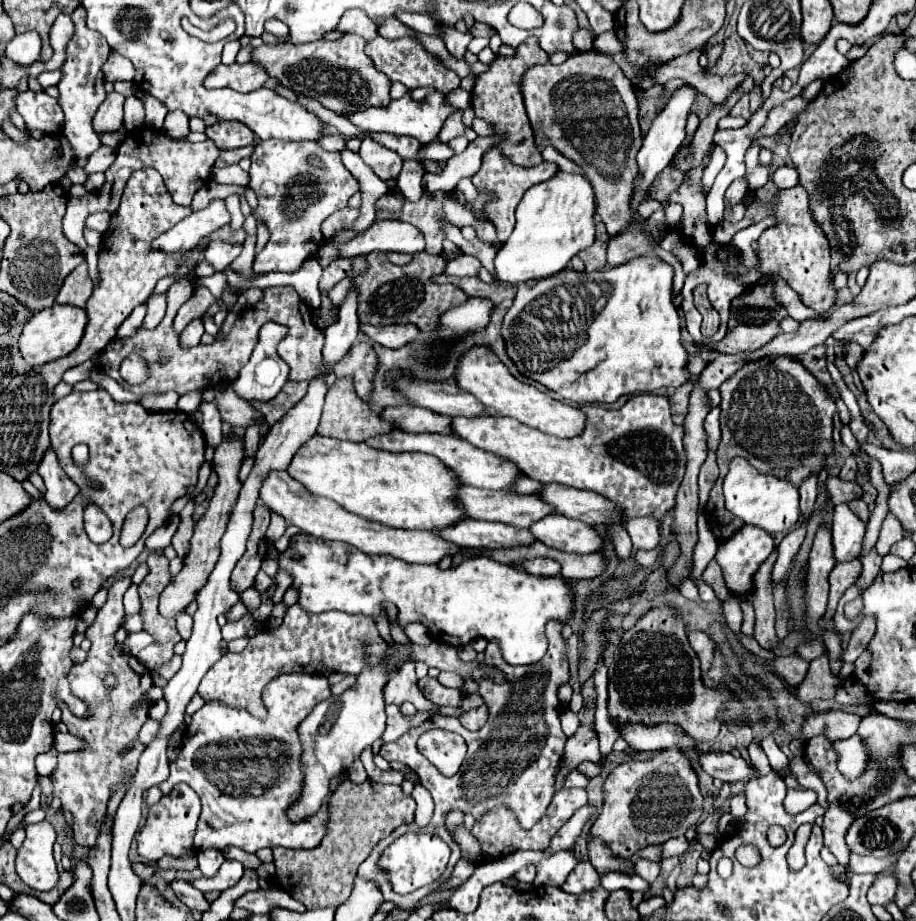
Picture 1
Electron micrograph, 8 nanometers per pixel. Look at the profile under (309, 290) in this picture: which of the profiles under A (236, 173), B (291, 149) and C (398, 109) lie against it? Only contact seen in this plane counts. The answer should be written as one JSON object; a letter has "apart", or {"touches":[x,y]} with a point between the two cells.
{"A":"apart","B":{"touches":[282,271]},"C":"apart"}

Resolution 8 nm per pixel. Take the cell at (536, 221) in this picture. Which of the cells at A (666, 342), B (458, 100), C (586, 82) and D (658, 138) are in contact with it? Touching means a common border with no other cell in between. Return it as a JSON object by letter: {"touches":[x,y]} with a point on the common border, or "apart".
{"A":{"touches":[521,283]},"B":"apart","C":{"touches":[593,193]},"D":"apart"}

